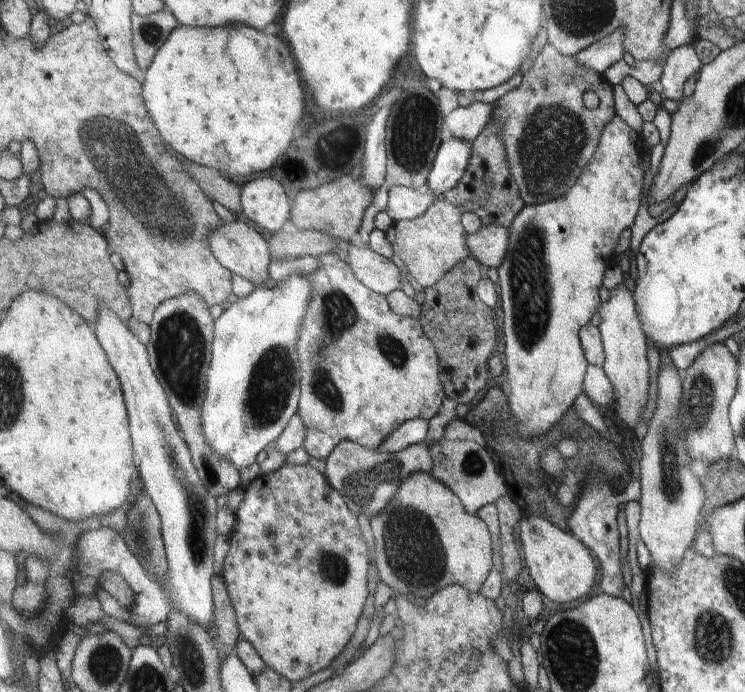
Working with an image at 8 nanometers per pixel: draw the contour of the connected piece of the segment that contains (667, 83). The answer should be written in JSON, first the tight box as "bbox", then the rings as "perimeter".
{"bbox":[659,43,702,102],"perimeter":[[[693,43],[669,50],[662,64],[662,73],[659,82],[662,86],[662,98],[679,102],[683,93],[683,82],[693,76],[702,65],[695,54]]]}

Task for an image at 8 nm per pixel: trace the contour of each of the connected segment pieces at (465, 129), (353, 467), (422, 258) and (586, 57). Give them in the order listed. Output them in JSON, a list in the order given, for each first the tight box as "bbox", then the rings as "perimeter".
[{"bbox":[444,102,494,143],"perimeter":[[[475,102],[471,108],[460,105],[444,117],[453,137],[472,143],[492,120],[494,105]]]},{"bbox":[325,440,434,518],"perimeter":[[[345,440],[333,449],[326,460],[325,476],[333,488],[336,488],[344,497],[348,507],[357,516],[366,514],[369,518],[385,512],[401,488],[401,484],[416,472],[431,473],[434,460],[430,447],[424,443],[409,446],[397,454],[381,453],[378,449],[369,449],[352,440]]]},{"bbox":[386,196,473,290],"perimeter":[[[452,196],[438,198],[418,219],[394,222],[386,235],[407,270],[424,290],[433,288],[462,260],[473,257],[468,247],[469,234],[462,223],[462,212]]]},{"bbox":[573,29,624,75],"perimeter":[[[613,29],[611,34],[580,50],[573,58],[583,68],[590,68],[601,75],[608,66],[623,56],[623,37],[624,32],[621,29]]]}]

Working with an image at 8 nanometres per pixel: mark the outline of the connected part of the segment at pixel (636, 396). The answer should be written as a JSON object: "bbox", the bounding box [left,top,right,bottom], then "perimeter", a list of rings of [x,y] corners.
{"bbox":[597,285,648,432],"perimeter":[[[619,285],[610,291],[608,301],[600,303],[598,312],[602,320],[597,328],[604,352],[604,361],[600,367],[612,384],[617,420],[633,432],[640,421],[640,414],[645,406],[648,393],[645,336],[640,329],[640,320],[634,309],[634,300],[625,286]]]}

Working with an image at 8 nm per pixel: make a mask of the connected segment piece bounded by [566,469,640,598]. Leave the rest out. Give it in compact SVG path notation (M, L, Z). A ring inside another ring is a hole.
M591 472L584 478L580 496L573 501L574 507L571 515L566 520L569 533L576 537L587 550L591 550L599 561L599 588L601 592L610 597L621 598L623 590L622 572L618 557L618 531L615 522L618 504L636 501L640 496L640 481L631 480L621 495L613 494L611 487L602 472Z

